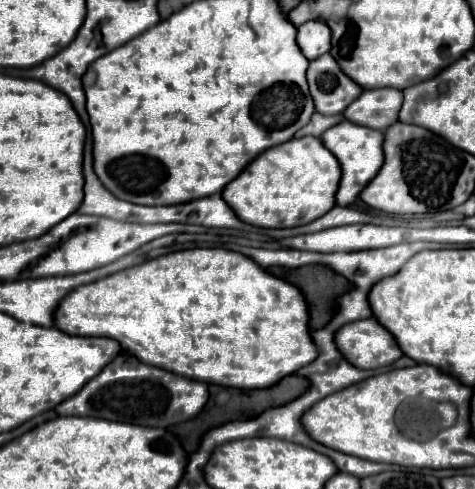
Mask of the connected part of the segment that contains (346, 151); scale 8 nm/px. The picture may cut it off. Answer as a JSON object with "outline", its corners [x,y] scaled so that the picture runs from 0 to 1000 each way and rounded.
{"outline":[[[720,245],[716,254],[691,262],[678,274],[678,290],[682,299],[707,319],[707,327],[716,331],[720,344],[720,364],[716,364],[716,384],[707,393],[707,417],[712,421],[737,421],[754,397],[762,393],[762,384],[796,356],[804,331],[808,331],[808,315],[804,315],[804,270],[800,266],[779,266],[741,249]]]}

